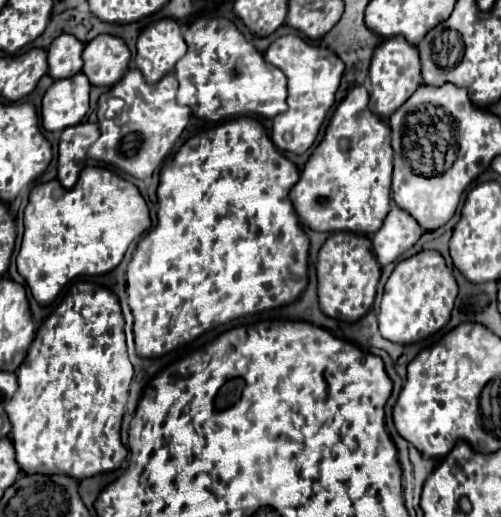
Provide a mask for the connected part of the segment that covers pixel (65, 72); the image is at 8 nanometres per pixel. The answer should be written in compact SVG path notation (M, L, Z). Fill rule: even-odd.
M60 34L48 48L48 74L54 80L72 78L82 70L84 44L72 34Z

